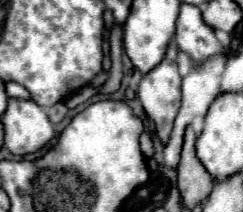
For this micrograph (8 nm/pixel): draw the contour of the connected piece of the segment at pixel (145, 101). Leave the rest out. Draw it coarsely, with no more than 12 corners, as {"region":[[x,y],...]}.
{"region":[[178,48],[138,88],[144,112],[166,144],[180,108]]}

